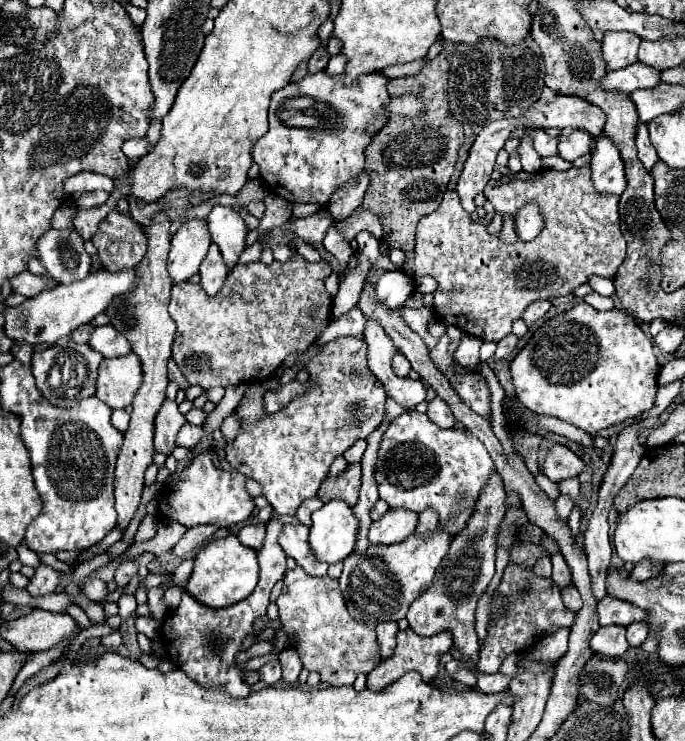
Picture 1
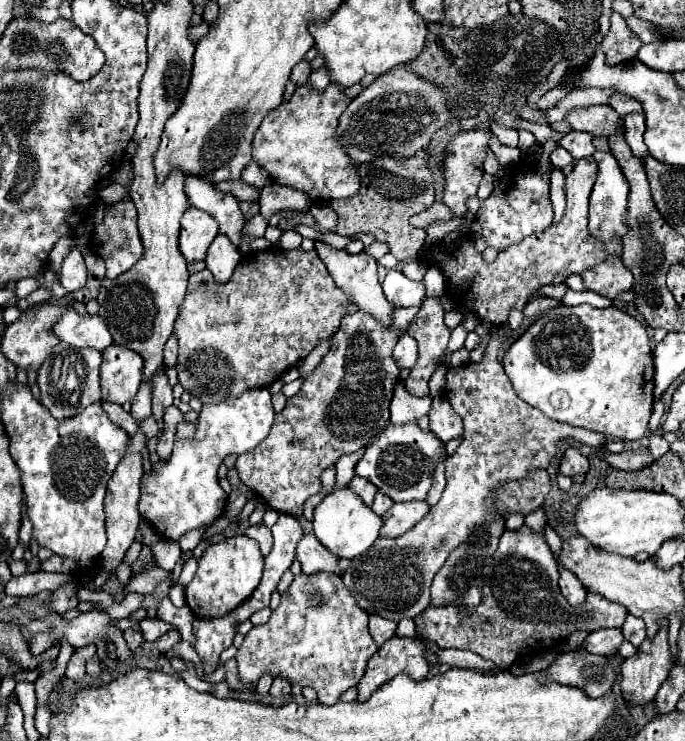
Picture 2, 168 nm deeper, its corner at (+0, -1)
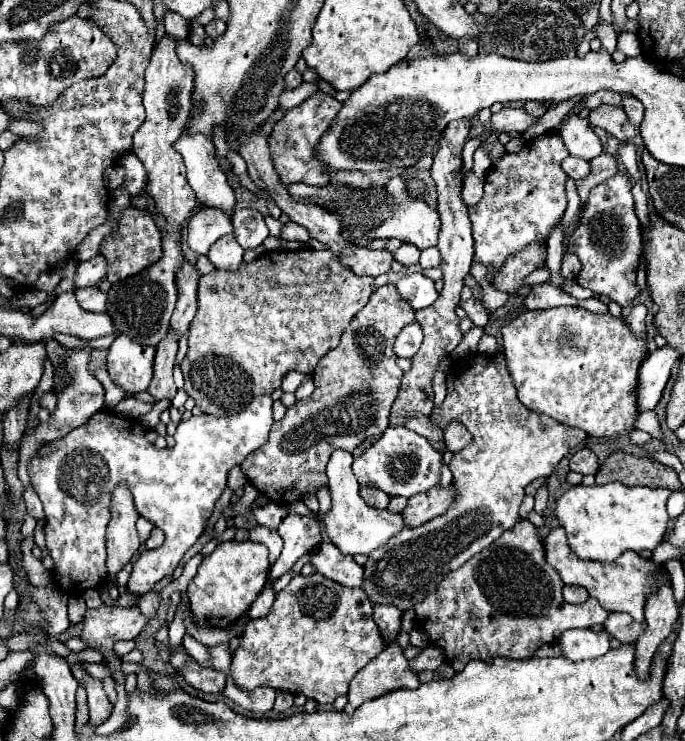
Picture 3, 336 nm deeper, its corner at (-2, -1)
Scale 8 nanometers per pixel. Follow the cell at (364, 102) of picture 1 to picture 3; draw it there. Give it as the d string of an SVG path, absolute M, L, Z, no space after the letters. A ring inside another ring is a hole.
M319 91L317 95L309 97L305 103L289 109L285 113L285 117L279 123L275 123L267 143L269 143L273 167L279 173L283 185L299 181L299 183L323 187L329 183L329 167L317 157L317 145L319 145L323 133L331 127L333 119L341 111L341 107L343 107L341 101Z

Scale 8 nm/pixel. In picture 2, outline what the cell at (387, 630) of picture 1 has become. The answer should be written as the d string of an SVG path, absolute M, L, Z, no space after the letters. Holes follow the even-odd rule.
M379 615L369 617L369 633L377 645L383 645L387 639L391 639L395 635L395 629L397 629L397 621L383 619Z

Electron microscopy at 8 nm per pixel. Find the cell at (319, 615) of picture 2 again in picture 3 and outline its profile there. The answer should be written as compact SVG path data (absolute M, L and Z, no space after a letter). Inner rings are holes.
M295 575L291 583L275 597L275 603L265 619L251 619L239 637L239 647L231 663L231 679L241 691L253 691L261 685L289 691L293 695L305 695L315 699L319 705L331 705L339 695L345 695L351 679L363 669L377 653L383 651L385 643L377 625L373 623L373 605L369 603L363 589L345 587L337 581L325 579L323 575Z

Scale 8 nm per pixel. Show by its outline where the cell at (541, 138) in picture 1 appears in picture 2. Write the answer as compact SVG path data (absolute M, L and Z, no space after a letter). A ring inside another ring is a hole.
M557 147L557 149L551 153L551 163L553 163L555 167L563 169L563 167L567 167L567 165L575 165L577 161L575 161L563 147Z

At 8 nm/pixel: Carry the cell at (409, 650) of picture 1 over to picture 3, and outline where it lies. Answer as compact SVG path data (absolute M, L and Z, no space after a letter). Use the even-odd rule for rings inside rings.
M393 641L385 645L385 649L355 675L355 679L349 685L349 703L345 705L345 711L353 715L353 711L361 703L401 687L417 689L419 677L411 669L409 659L403 653L403 647L397 641Z

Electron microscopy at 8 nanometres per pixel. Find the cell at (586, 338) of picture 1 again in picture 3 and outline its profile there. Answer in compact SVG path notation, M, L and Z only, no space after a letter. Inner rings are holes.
M555 307L549 311L525 311L503 325L503 353L517 387L519 401L537 413L545 413L563 425L579 427L589 437L613 437L635 429L639 367L647 357L647 337L637 337L623 317L595 315L581 307Z

